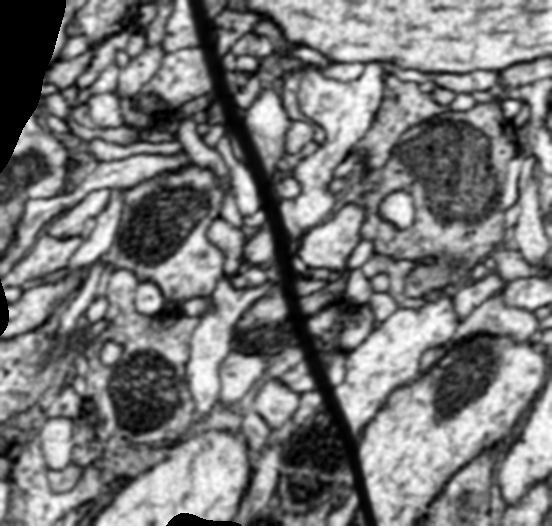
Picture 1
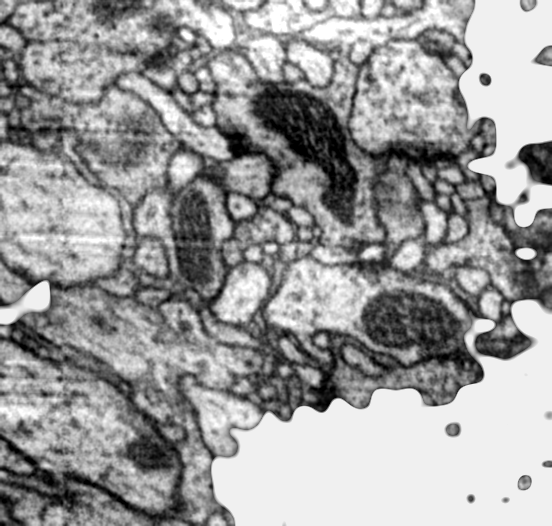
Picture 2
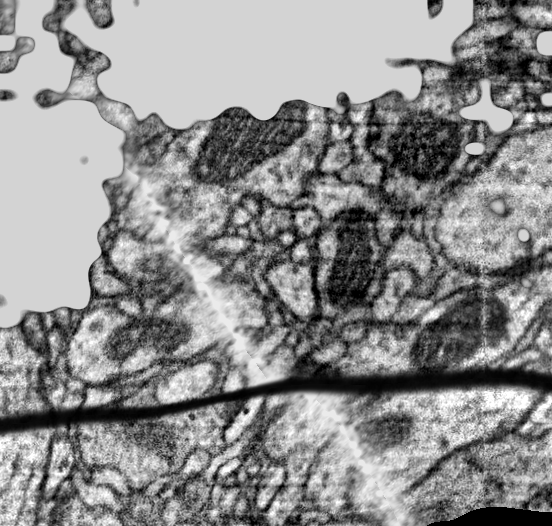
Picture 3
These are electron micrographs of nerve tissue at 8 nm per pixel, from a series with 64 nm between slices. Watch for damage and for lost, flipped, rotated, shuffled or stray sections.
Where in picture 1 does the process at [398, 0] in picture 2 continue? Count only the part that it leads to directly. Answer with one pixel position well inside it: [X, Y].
[64, 74]

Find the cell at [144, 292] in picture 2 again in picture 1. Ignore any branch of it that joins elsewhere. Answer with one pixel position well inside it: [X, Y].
[310, 401]

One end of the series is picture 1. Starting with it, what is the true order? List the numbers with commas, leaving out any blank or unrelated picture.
1, 3, 2

